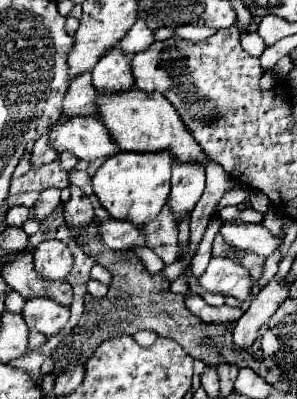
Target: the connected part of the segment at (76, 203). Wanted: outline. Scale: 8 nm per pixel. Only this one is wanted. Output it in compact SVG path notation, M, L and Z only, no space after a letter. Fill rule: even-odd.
M69 185L71 189L71 197L69 201L63 205L65 209L65 221L71 223L71 227L85 227L87 223L93 221L93 205L89 201L89 197L83 193L81 187L77 185Z

